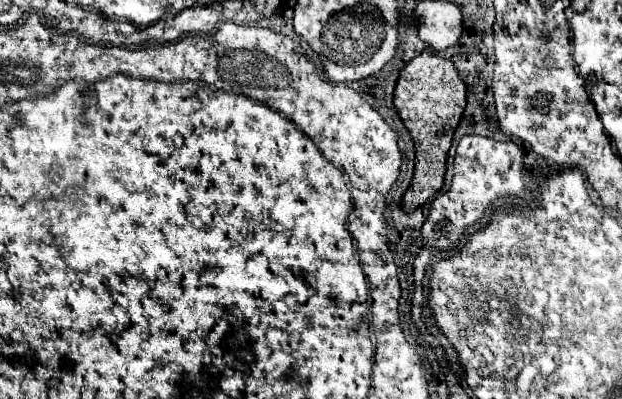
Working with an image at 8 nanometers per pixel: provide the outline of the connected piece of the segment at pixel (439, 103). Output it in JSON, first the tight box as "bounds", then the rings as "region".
{"bounds":[395,47,467,211],"region":[[[427,47],[421,55],[413,57],[399,75],[395,87],[395,107],[411,131],[415,141],[415,173],[409,191],[403,195],[403,209],[413,211],[429,201],[445,181],[445,159],[451,147],[453,133],[459,125],[459,119],[465,111],[465,93],[467,85],[459,77],[451,59],[439,57],[431,47]]]}

